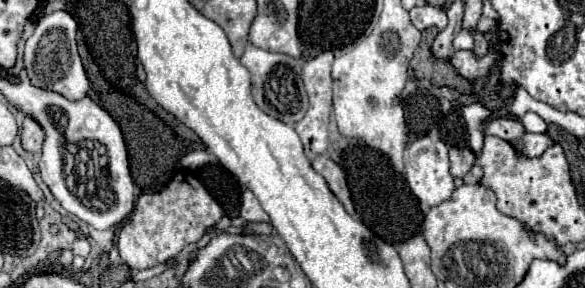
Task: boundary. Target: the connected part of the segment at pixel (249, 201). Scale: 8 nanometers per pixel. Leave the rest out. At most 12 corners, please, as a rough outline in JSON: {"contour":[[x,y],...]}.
{"contour":[[249,190],[241,196],[239,214],[247,222],[269,222]]}

